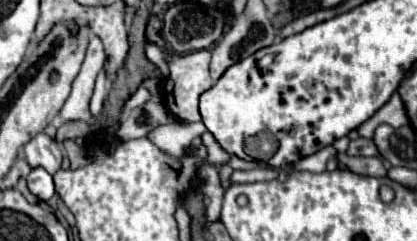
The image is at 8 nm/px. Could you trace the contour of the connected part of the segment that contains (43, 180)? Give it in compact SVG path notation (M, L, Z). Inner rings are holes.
M40 166L34 168L34 170L26 176L26 180L28 180L30 192L32 192L34 196L38 196L40 200L44 200L44 202L48 202L48 200L56 194L52 176L50 176L44 168L40 168Z

